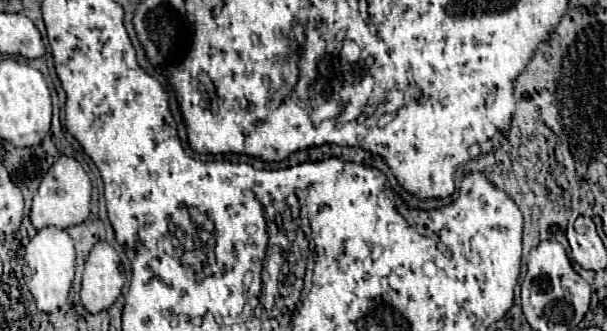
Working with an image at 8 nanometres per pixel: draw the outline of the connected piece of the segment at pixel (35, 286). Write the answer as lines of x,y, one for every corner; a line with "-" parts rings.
58,227
40,229
24,249
24,263
32,273
28,279
28,289
34,295
36,307
44,313
52,313
60,309
68,299
74,281
74,263
76,263
74,241
66,233
66,229
58,229

